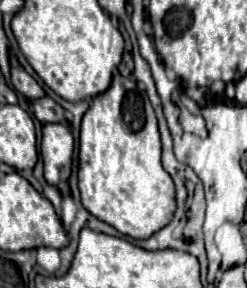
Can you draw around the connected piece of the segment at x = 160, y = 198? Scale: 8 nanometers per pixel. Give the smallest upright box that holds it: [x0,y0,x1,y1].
[78,72,176,240]

